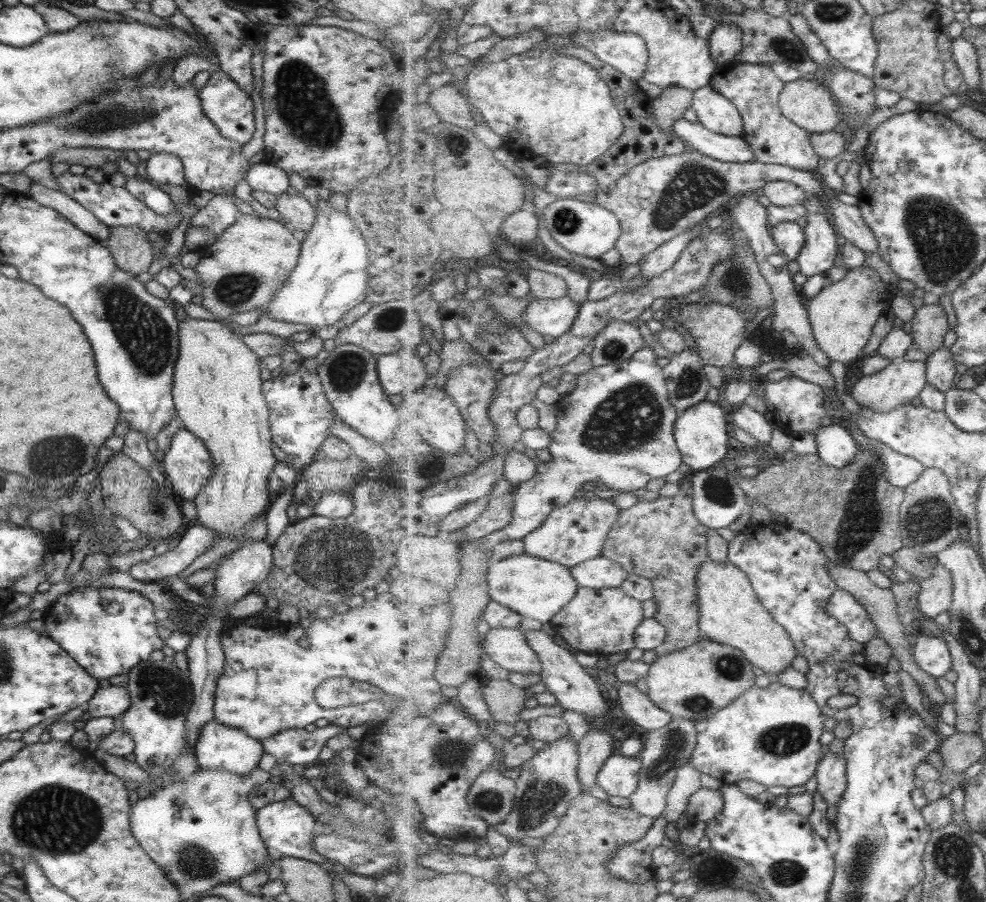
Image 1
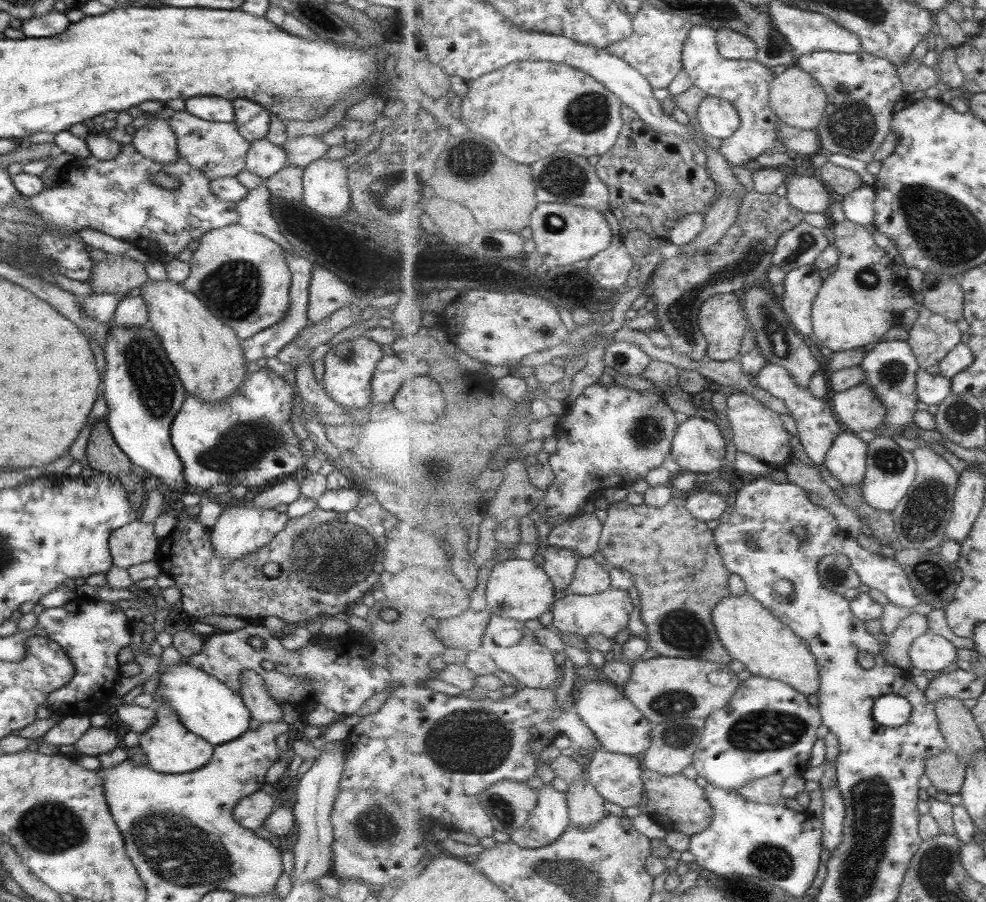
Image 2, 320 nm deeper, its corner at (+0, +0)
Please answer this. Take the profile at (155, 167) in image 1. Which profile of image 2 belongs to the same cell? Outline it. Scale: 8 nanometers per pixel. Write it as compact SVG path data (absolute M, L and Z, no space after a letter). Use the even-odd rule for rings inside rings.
M161 117L149 119L143 126L135 129L131 143L139 154L162 165L172 163L177 156L175 133Z

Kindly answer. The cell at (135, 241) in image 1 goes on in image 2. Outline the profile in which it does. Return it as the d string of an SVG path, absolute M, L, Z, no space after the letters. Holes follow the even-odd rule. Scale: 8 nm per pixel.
M122 254L107 255L105 260L97 262L91 267L87 278L92 294L115 294L119 298L127 296L129 290L141 286L148 280L142 264L123 256Z

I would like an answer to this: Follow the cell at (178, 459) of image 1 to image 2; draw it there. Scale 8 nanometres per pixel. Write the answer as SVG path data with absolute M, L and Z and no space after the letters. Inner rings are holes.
M259 367L256 372L245 373L242 385L233 391L226 399L219 401L218 403L205 402L200 398L193 395L185 395L180 409L175 413L170 427L170 444L183 466L183 480L185 484L189 486L202 488L209 490L213 484L225 484L227 487L244 486L244 487L257 487L267 488L274 483L279 482L279 476L285 476L285 474L295 474L295 471L306 462L306 458L303 456L302 444L299 438L295 435L295 432L291 429L291 408L293 408L293 396L298 394L296 385L292 385L289 382L283 380L268 367Z

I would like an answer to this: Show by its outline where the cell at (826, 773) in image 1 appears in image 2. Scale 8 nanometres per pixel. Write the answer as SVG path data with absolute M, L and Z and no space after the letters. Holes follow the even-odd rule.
M823 788L824 815L823 846L831 853L837 850L844 837L844 824L846 823L847 804L840 788Z

